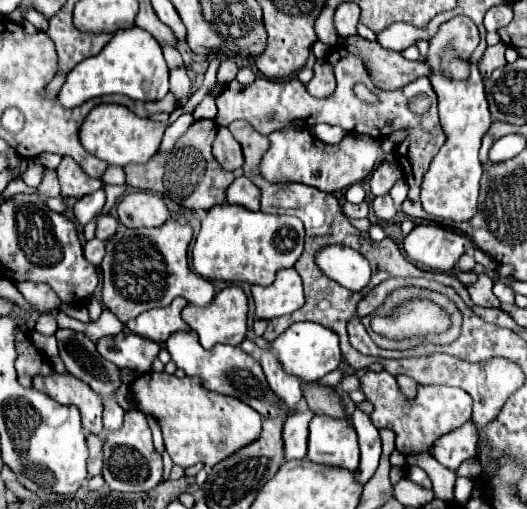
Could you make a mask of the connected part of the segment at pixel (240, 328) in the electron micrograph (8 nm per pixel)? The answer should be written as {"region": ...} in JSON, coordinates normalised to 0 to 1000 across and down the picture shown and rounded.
{"region":[[[438,560],[427,564],[419,576],[408,580],[408,587],[400,591],[400,599],[393,603],[370,603],[370,599],[355,599],[347,607],[347,631],[374,650],[378,658],[378,674],[389,686],[400,686],[412,674],[431,674],[431,678],[457,678],[457,670],[465,666],[469,654],[469,615],[472,615],[472,595],[469,595],[469,580],[461,576],[457,564]]]}

